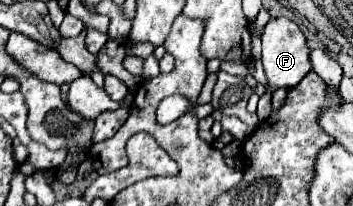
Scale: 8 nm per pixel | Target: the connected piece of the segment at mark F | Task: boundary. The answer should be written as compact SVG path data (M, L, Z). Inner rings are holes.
M277 17L277 19L269 19L269 23L263 29L263 69L265 75L269 79L267 91L265 95L261 95L259 99L259 107L257 107L257 117L261 121L265 121L271 113L271 93L279 87L295 87L309 71L311 71L311 63L309 63L309 47L305 45L305 35L301 33L299 25L287 17Z

